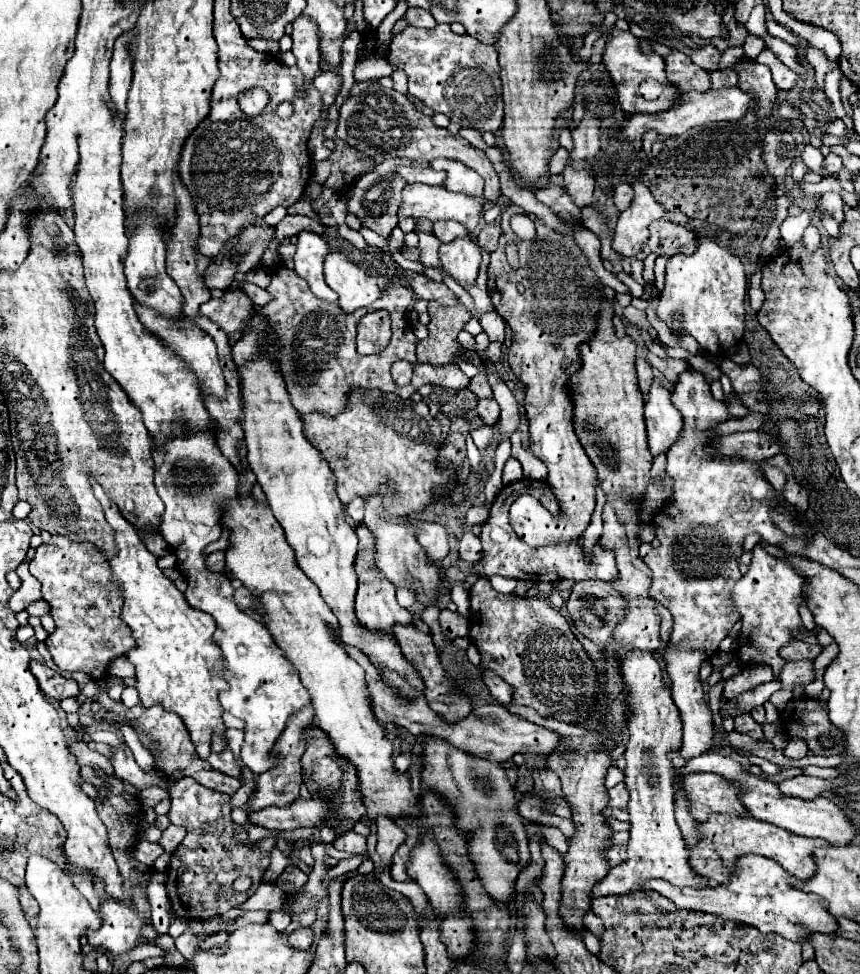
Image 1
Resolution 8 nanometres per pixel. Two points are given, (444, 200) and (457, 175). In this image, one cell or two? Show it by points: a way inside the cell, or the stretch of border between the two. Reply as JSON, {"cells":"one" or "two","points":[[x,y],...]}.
{"cells":"two","points":[[443,186],[446,189],[448,189],[448,191],[457,194],[467,195],[469,196],[469,198],[477,199],[479,202],[483,203]]}

